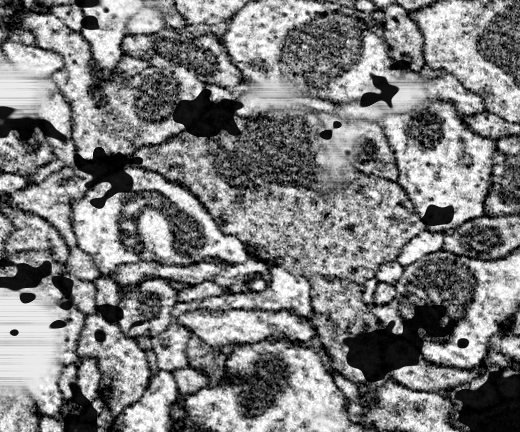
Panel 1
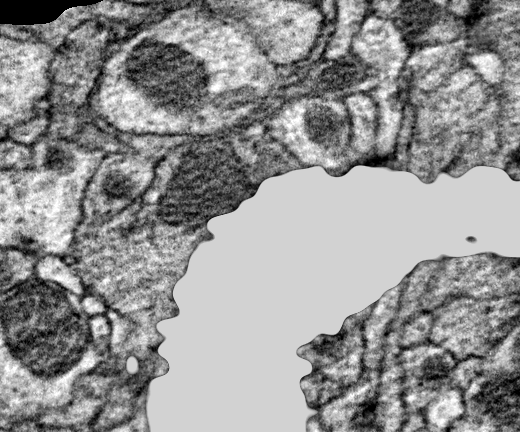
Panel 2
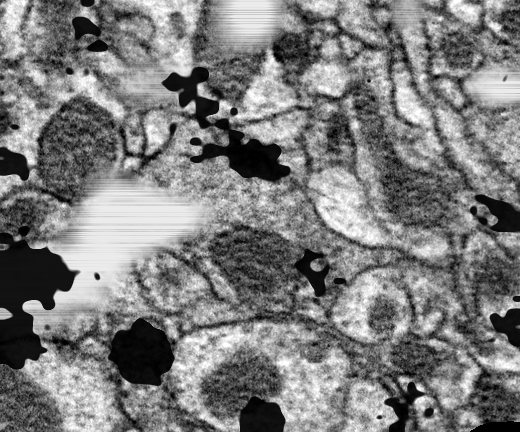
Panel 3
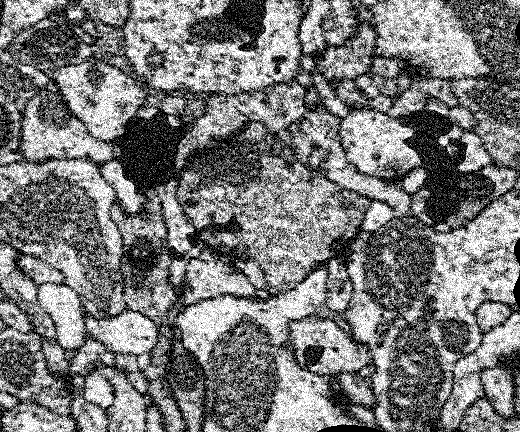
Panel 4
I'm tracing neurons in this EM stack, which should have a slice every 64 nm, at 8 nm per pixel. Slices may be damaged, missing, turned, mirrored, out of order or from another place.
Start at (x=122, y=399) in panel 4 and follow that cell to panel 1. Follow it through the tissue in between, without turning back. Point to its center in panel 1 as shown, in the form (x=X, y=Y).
(x=123, y=365)

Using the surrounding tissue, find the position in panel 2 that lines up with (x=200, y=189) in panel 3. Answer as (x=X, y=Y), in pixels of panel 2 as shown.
(x=158, y=271)

